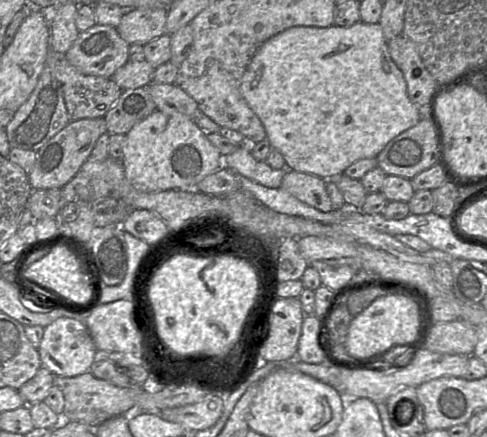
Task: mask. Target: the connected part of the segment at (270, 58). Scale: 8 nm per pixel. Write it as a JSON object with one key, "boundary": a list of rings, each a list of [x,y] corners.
{"boundary":[[[358,21],[351,26],[331,25],[329,27],[290,27],[266,40],[255,52],[241,78],[240,92],[249,107],[258,116],[266,131],[266,138],[272,148],[284,157],[288,170],[308,173],[324,180],[336,179],[345,169],[359,159],[376,158],[395,137],[420,121],[420,109],[412,103],[407,93],[407,84],[402,71],[391,58],[388,41],[379,23]]]}

